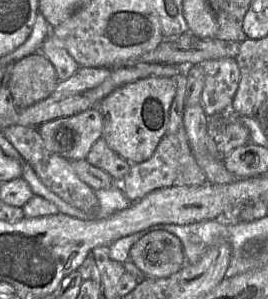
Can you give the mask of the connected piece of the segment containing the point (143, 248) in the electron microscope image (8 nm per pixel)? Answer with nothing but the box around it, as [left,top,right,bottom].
[129,229,186,278]

